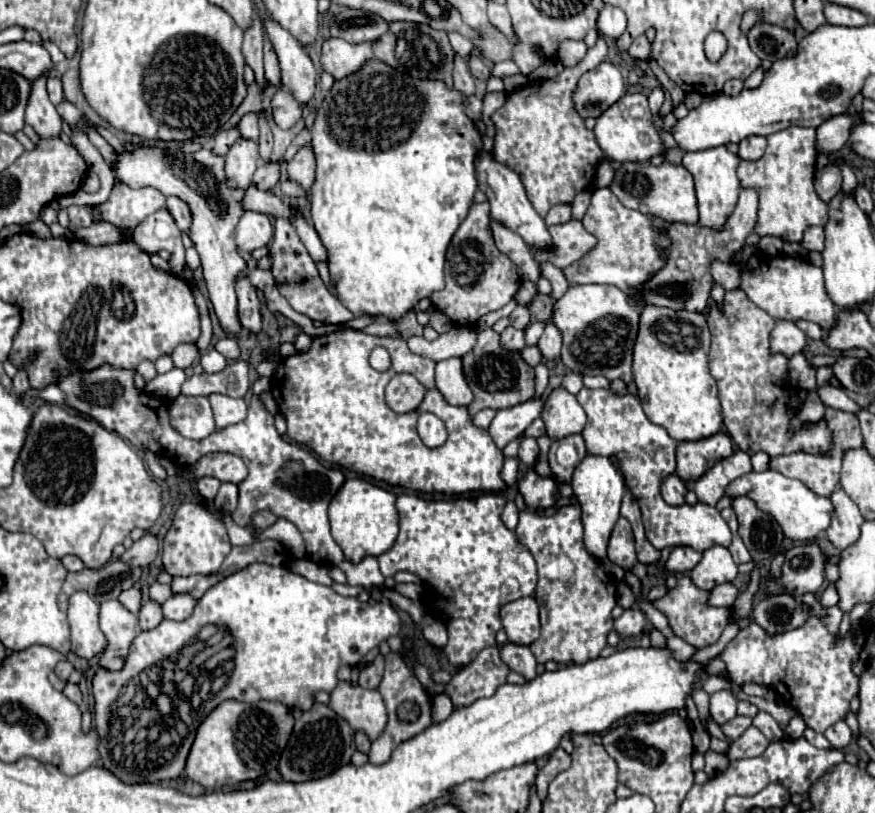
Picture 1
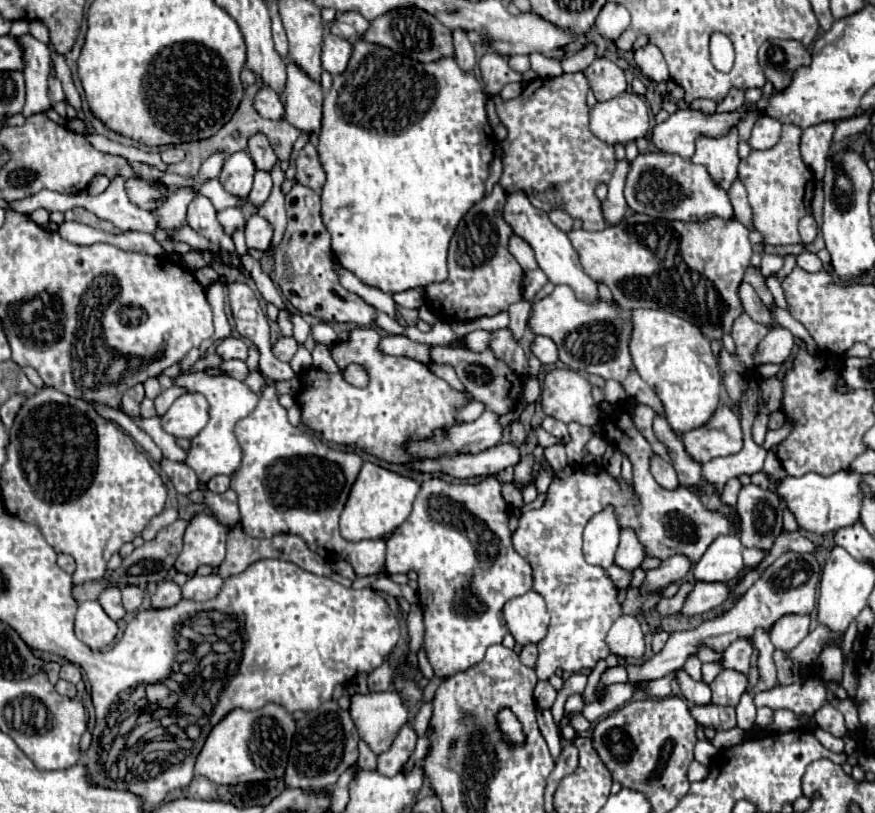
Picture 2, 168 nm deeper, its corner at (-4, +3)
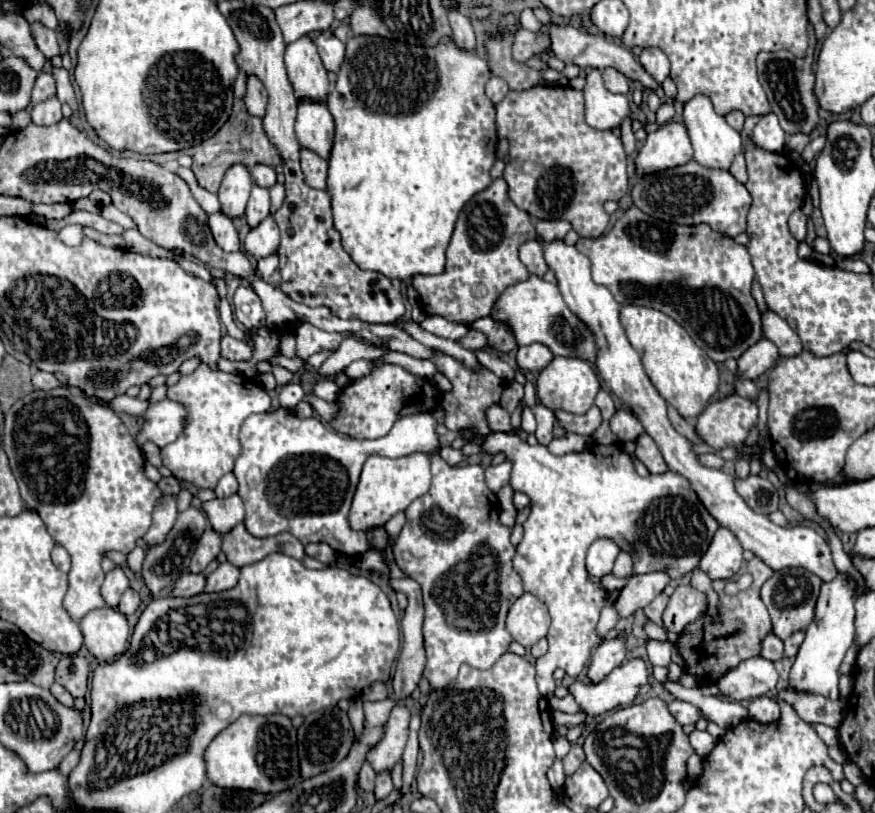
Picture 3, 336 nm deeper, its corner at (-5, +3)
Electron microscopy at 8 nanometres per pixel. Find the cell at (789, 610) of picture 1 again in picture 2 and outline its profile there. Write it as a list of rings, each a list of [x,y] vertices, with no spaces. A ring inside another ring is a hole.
[[[787,615],[775,621],[769,629],[771,643],[775,649],[789,653],[793,647],[797,647],[809,633],[809,615]]]

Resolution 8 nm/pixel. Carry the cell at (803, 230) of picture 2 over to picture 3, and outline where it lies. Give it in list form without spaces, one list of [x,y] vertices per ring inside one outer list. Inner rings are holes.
[[[794,211],[788,219],[788,227],[790,227],[790,233],[798,239],[798,241],[804,241],[806,239],[806,217],[802,215],[802,211]]]

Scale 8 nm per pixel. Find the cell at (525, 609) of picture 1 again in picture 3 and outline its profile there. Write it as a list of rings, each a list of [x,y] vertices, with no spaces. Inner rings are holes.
[[[524,593],[510,607],[506,627],[514,641],[530,649],[548,633],[548,627],[550,627],[548,609],[538,597]]]

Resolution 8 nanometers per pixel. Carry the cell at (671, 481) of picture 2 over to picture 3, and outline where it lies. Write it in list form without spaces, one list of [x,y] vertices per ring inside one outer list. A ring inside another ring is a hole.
[[[642,433],[634,441],[634,445],[636,445],[636,449],[634,449],[636,459],[642,461],[650,469],[650,473],[664,473],[668,469],[666,463],[664,463],[664,457],[660,453],[660,449],[656,447],[656,443],[654,443],[654,439],[650,435]]]

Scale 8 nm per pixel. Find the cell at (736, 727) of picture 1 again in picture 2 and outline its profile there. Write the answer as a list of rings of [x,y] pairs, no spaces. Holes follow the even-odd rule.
[[[703,705],[691,707],[691,715],[695,717],[697,723],[703,727],[713,727],[715,731],[725,731],[737,727],[737,717],[735,717],[735,707],[719,707],[719,705]]]

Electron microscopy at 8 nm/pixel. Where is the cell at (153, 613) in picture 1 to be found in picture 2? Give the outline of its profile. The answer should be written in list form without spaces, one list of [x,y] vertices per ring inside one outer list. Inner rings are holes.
[[[161,581],[151,595],[151,607],[153,609],[169,609],[181,601],[181,587],[171,581]]]

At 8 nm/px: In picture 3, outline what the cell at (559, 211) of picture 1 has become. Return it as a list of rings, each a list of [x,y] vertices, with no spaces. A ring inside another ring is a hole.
[[[536,221],[536,233],[542,241],[558,241],[570,231],[568,221]]]

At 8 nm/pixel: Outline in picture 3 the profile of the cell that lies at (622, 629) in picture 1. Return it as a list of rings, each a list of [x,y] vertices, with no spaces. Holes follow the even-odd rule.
[[[606,639],[598,645],[598,649],[592,655],[592,661],[588,665],[588,679],[592,683],[602,681],[612,673],[612,669],[620,667],[626,657],[626,647],[624,639]]]

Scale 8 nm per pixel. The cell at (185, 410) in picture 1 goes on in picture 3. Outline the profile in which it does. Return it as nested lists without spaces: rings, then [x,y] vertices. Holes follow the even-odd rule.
[[[164,399],[160,403],[150,405],[142,417],[144,417],[144,425],[140,427],[134,441],[138,445],[152,441],[158,447],[164,447],[184,431],[188,415],[180,403]]]

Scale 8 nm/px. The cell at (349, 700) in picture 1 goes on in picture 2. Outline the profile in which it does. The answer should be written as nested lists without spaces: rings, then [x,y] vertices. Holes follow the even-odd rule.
[[[395,691],[353,695],[349,707],[359,737],[379,755],[391,747],[395,733],[407,721],[407,709]]]

